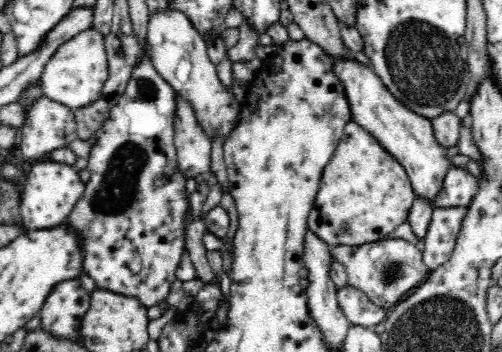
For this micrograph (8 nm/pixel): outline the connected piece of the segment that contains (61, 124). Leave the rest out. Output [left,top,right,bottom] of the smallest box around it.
[20,98,77,161]

